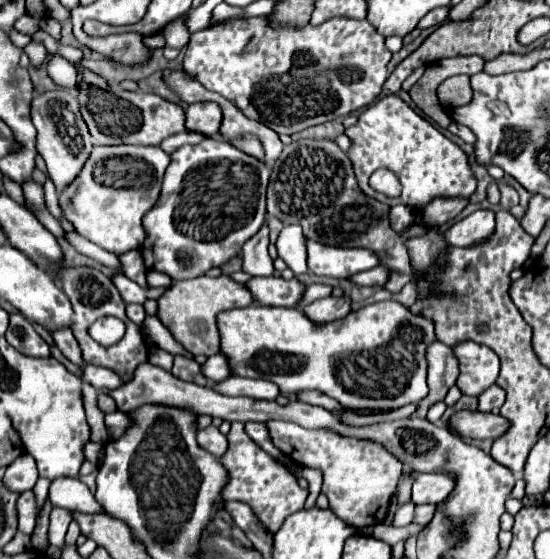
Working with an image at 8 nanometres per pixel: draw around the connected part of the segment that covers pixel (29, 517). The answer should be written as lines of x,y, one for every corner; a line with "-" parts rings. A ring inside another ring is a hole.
31,490
23,492
17,500
17,516
19,516
19,530
31,534
37,520
37,500

